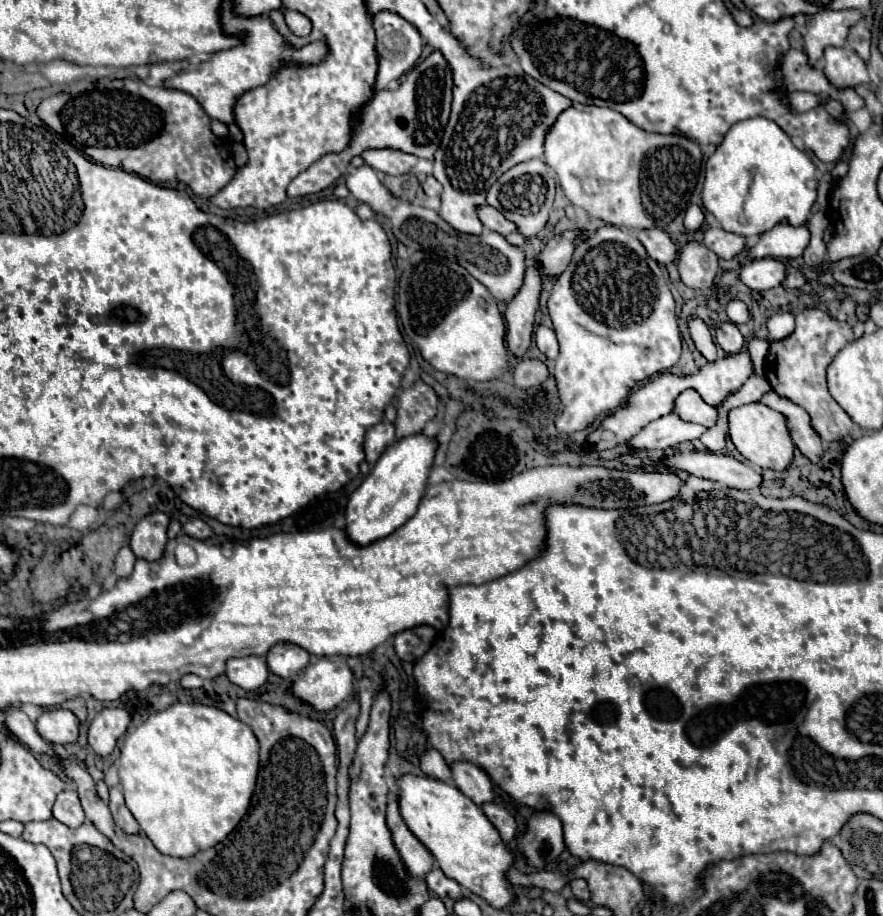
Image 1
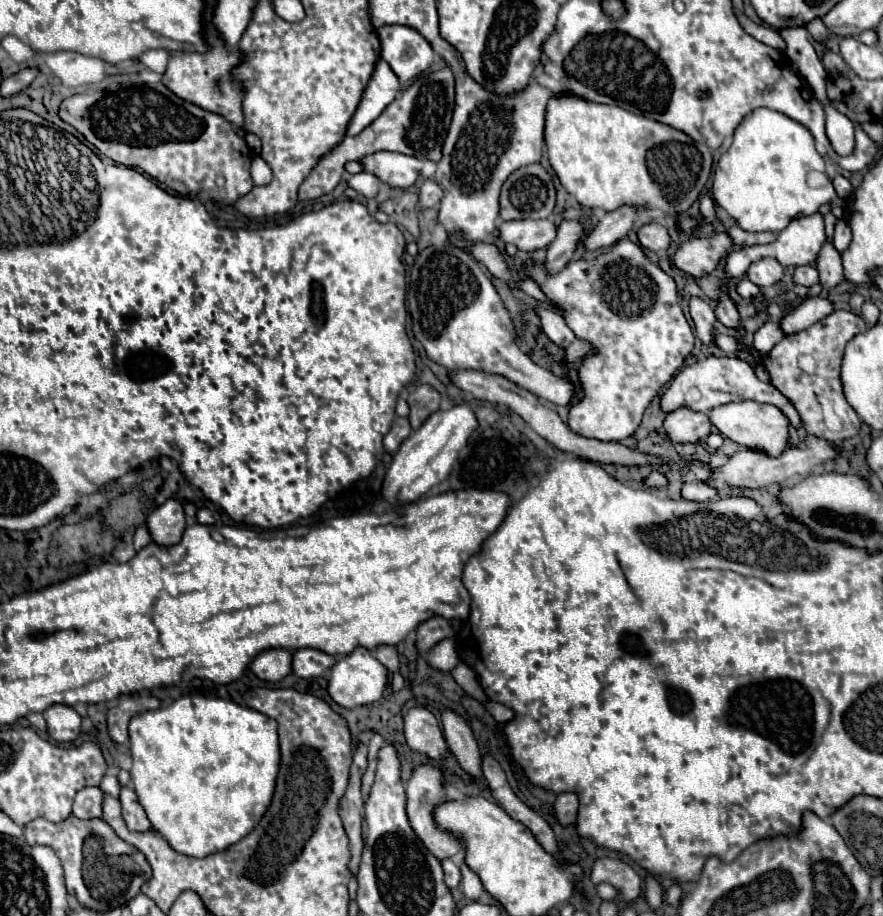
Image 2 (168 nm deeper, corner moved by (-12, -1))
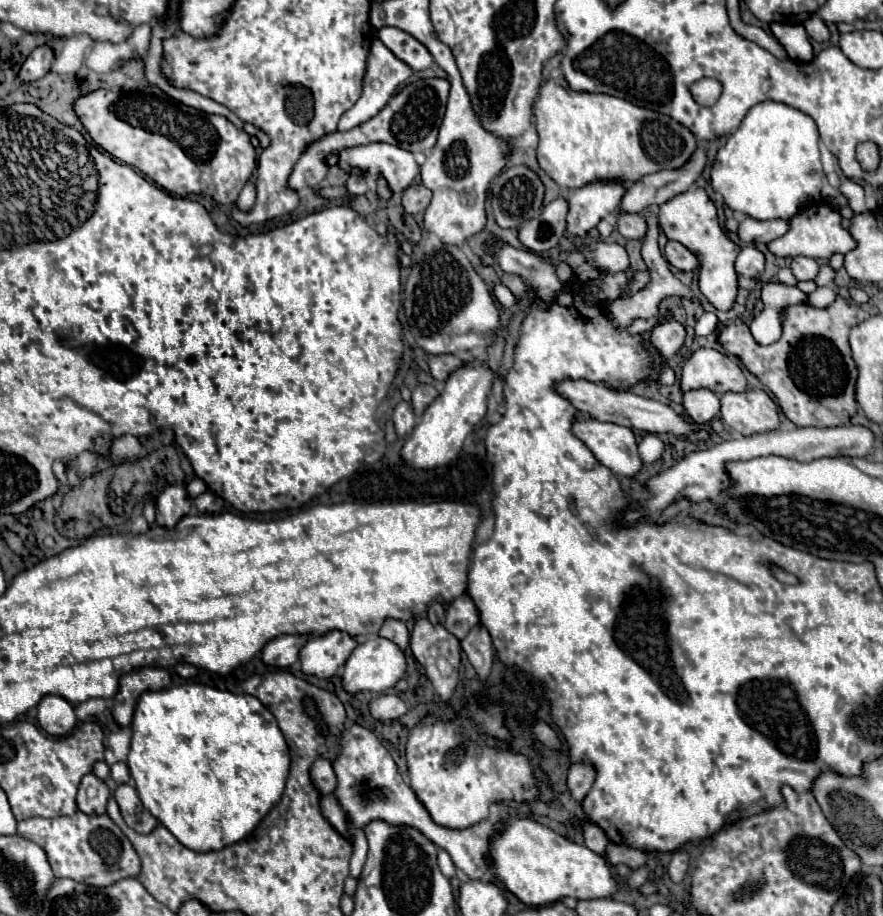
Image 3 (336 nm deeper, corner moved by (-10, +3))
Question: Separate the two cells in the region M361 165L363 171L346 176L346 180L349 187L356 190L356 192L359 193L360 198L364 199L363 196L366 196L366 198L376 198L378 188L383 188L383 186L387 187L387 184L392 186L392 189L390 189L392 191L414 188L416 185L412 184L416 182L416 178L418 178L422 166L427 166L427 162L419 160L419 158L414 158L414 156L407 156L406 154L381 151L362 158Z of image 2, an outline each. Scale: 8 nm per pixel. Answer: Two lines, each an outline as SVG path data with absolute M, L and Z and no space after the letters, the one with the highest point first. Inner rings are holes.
M390 151L376 152L361 159L363 171L375 174L377 178L387 187L392 186L392 191L397 189L414 188L416 178L422 170L422 166L427 166L427 162Z
M360 171L354 175L346 176L347 183L350 188L356 190L359 193L360 198L376 198L378 194L378 188L384 186L380 178L377 178L375 174L369 174L365 171Z

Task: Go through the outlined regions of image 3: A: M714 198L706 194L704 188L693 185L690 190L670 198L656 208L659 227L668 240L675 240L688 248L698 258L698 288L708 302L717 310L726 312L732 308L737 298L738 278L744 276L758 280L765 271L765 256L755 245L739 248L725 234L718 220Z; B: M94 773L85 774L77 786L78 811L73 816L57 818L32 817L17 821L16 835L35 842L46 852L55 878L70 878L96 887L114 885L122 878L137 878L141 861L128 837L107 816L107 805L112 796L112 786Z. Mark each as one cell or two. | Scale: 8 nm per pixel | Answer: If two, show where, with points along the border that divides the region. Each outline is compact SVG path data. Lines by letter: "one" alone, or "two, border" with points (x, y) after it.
A: two, border (740, 249), (733, 261), (734, 271), (738, 276)
B: two, border (78, 811), (93, 815), (106, 813)

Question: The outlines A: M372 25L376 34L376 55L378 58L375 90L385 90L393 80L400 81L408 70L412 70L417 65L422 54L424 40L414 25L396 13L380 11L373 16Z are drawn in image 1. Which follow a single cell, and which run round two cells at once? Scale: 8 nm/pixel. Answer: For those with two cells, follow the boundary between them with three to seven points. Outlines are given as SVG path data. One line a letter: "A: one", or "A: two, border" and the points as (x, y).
A: one

